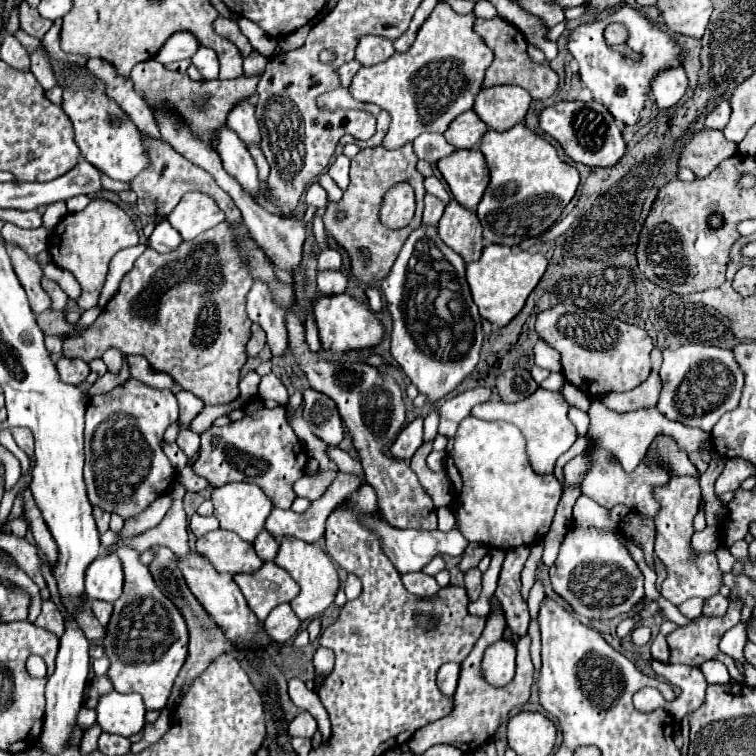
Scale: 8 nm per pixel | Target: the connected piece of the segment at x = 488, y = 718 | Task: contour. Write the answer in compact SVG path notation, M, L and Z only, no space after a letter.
M495 605L491 609L491 615L487 617L487 625L481 633L481 639L475 643L473 651L467 655L467 659L461 663L461 673L459 673L459 683L457 683L457 691L453 695L453 711L449 715L445 715L445 719L433 721L425 727L421 727L421 731L417 731L417 735L413 735L413 739L409 739L409 749L413 755L421 755L425 749L429 749L431 745L439 745L439 743L449 743L455 745L457 749L461 749L463 753L473 753L477 747L481 747L483 743L487 743L487 739L493 737L495 729L507 719L511 709L517 709L521 705L527 703L529 699L529 691L533 685L533 663L529 657L529 635L521 637L519 643L519 653L517 653L517 673L515 679L505 685L505 687L491 687L489 683L485 683L481 679L479 673L479 663L483 659L483 651L499 641L503 637L503 629L505 629L505 617L499 605Z

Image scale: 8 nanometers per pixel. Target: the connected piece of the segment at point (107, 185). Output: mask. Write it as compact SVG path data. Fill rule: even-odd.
M100 172L100 175L101 175L101 182L105 190L119 193L122 190L130 189L130 185L128 182L113 180L110 177L108 177L106 174L104 174L103 172Z

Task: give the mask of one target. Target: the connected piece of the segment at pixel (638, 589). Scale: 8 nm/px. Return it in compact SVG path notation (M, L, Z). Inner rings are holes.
M581 495L577 499L577 503L573 505L573 519L575 519L575 527L565 535L557 561L549 569L553 591L573 607L573 613L589 617L589 619L611 619L611 617L621 615L623 611L629 611L627 605L635 605L643 597L643 573L639 571L637 563L633 561L629 549L613 535L613 531L619 529L617 523L609 521L607 509L599 507L593 499L589 499L585 495ZM589 519L601 519L601 529L591 527Z

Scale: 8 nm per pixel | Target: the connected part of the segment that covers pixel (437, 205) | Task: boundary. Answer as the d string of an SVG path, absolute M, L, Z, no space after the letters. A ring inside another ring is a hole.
M425 195L425 211L423 211L423 223L425 223L425 227L439 223L439 219L443 215L443 207L445 205L437 197Z

